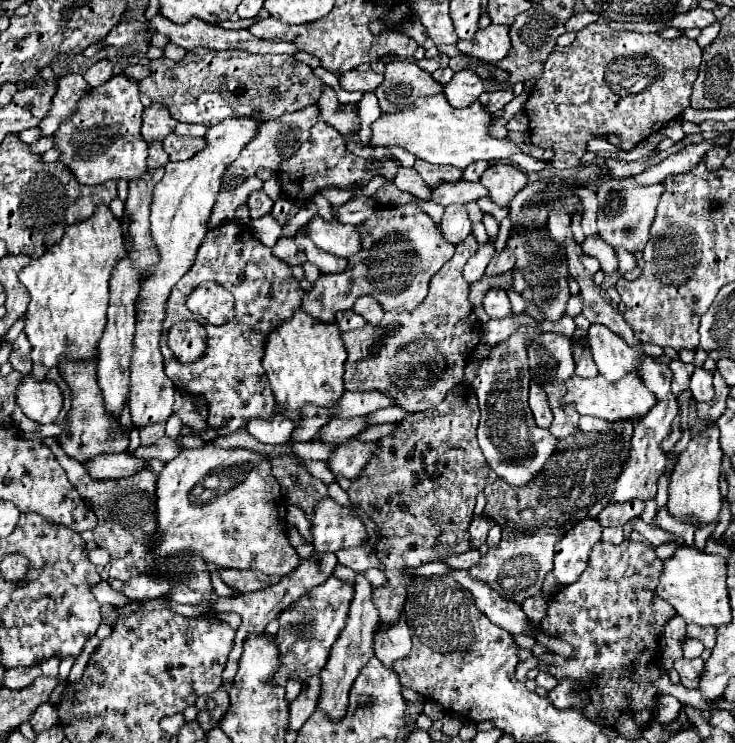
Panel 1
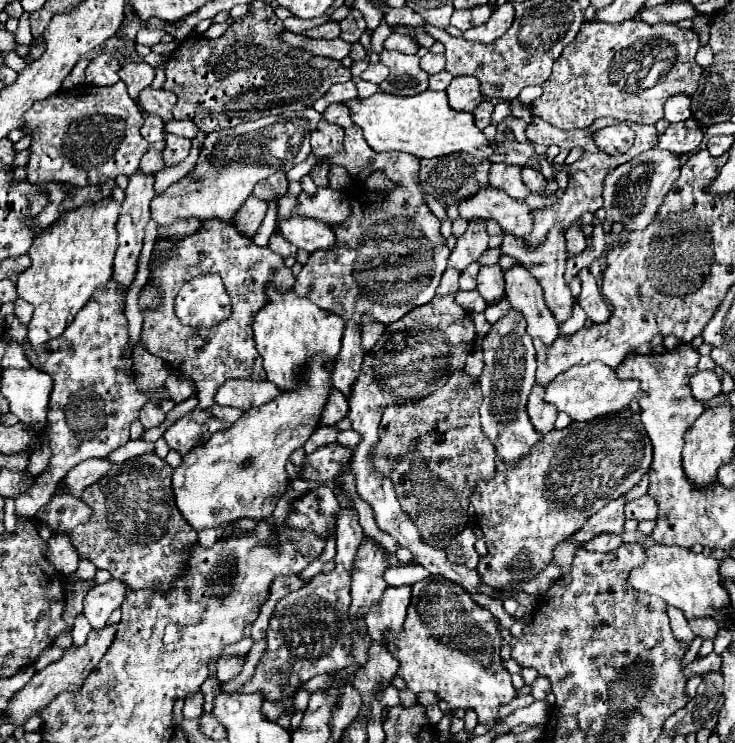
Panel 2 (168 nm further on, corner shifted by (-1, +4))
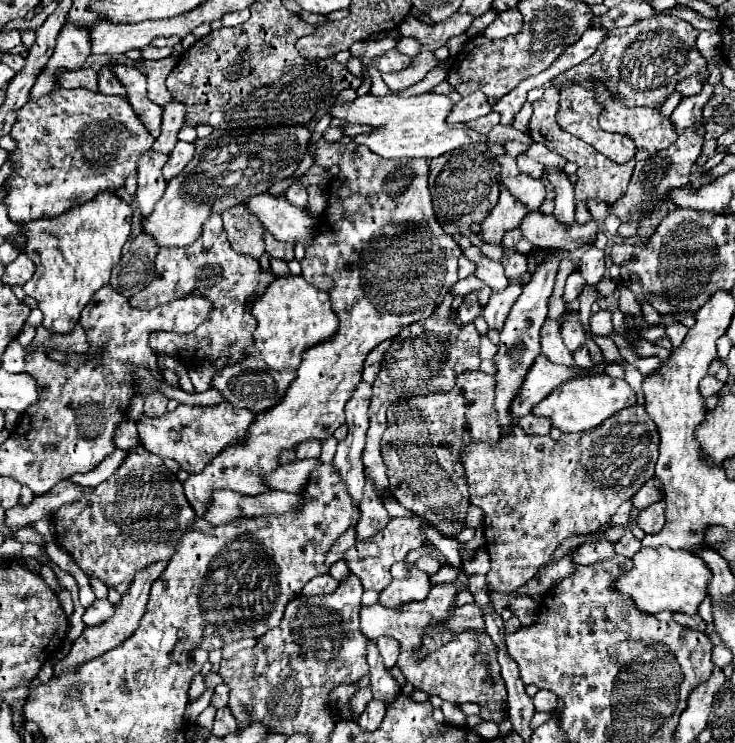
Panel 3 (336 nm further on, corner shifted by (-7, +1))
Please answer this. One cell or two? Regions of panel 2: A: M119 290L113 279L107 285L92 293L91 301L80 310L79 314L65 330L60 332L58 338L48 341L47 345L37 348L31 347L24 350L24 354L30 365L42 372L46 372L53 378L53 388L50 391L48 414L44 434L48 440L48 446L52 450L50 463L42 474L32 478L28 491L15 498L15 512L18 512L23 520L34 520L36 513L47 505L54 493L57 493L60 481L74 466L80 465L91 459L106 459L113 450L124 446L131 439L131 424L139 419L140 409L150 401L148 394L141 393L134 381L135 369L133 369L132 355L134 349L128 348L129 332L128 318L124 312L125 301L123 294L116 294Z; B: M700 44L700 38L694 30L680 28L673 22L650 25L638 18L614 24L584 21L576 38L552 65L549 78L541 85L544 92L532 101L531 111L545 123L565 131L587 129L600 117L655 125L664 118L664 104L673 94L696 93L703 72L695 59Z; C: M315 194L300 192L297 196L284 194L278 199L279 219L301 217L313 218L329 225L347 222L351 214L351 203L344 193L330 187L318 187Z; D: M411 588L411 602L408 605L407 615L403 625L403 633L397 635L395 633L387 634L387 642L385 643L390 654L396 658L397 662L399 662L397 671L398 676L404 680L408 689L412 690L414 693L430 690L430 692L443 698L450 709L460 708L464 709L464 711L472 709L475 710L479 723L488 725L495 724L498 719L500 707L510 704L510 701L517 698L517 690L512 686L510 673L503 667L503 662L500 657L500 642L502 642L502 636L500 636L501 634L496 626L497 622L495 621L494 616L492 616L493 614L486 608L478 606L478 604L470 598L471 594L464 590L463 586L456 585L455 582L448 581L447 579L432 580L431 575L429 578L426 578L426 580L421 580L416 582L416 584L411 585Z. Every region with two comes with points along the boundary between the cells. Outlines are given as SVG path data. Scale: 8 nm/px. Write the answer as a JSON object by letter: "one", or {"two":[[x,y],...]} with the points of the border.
{"A":"one","B":"one","C":"one","D":"one"}

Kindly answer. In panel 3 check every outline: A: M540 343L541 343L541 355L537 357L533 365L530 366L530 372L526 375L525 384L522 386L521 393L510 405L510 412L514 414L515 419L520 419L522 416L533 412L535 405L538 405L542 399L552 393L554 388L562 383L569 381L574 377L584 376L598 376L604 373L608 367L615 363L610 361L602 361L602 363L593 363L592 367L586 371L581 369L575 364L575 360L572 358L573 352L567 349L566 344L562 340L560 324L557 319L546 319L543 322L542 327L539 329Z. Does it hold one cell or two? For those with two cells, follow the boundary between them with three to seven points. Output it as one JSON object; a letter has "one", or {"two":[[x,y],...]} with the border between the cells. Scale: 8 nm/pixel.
{"A":{"two":[[541,354],[555,363],[575,364]]}}

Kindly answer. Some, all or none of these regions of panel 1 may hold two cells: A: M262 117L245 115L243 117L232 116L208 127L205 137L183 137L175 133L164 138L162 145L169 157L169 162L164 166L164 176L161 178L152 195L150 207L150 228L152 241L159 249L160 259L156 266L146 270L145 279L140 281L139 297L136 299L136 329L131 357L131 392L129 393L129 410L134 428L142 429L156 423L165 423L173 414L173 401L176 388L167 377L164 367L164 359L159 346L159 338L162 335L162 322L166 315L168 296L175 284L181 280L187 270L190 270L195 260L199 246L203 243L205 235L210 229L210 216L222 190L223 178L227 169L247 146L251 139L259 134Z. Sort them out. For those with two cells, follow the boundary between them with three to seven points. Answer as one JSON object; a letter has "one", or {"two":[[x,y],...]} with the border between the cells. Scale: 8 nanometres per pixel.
{"A":{"two":[[205,137],[206,145],[191,157],[169,161]]}}

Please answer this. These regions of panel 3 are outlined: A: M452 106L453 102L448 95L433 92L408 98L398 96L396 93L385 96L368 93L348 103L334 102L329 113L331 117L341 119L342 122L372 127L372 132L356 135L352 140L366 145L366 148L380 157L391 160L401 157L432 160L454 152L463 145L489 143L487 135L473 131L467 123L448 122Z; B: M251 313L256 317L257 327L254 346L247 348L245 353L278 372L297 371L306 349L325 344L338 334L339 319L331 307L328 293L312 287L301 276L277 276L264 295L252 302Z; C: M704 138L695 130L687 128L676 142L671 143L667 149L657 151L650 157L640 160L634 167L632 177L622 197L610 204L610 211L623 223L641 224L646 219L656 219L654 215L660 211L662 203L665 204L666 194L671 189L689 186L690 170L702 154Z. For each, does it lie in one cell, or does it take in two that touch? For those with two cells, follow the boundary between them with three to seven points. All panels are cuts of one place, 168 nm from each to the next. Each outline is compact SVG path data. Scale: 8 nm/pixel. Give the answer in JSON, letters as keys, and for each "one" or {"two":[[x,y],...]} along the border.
{"A":"one","B":"one","C":"one"}

